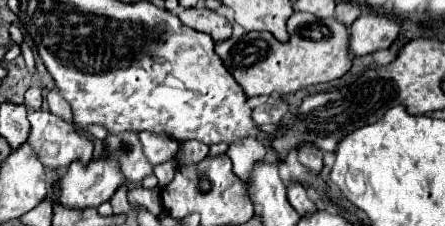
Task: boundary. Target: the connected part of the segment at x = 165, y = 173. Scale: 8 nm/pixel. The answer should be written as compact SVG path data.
M167 161L163 165L157 165L153 169L153 175L159 179L159 189L163 189L167 183L171 183L171 177L175 175L175 169L177 169L177 161Z

